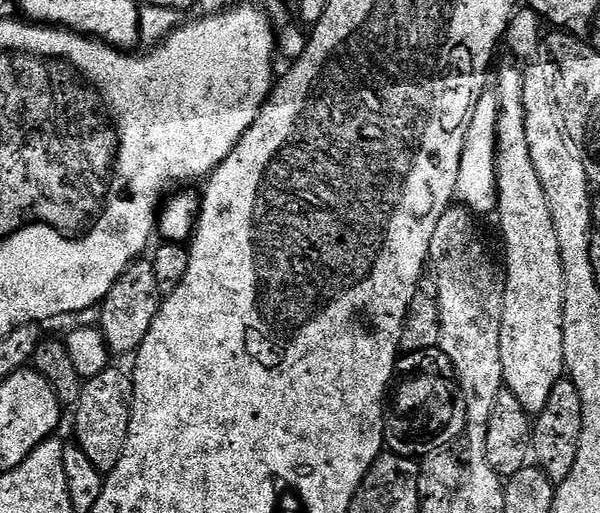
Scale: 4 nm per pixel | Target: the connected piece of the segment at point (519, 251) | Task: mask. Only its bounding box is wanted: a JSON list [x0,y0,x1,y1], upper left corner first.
[494,65,566,416]

